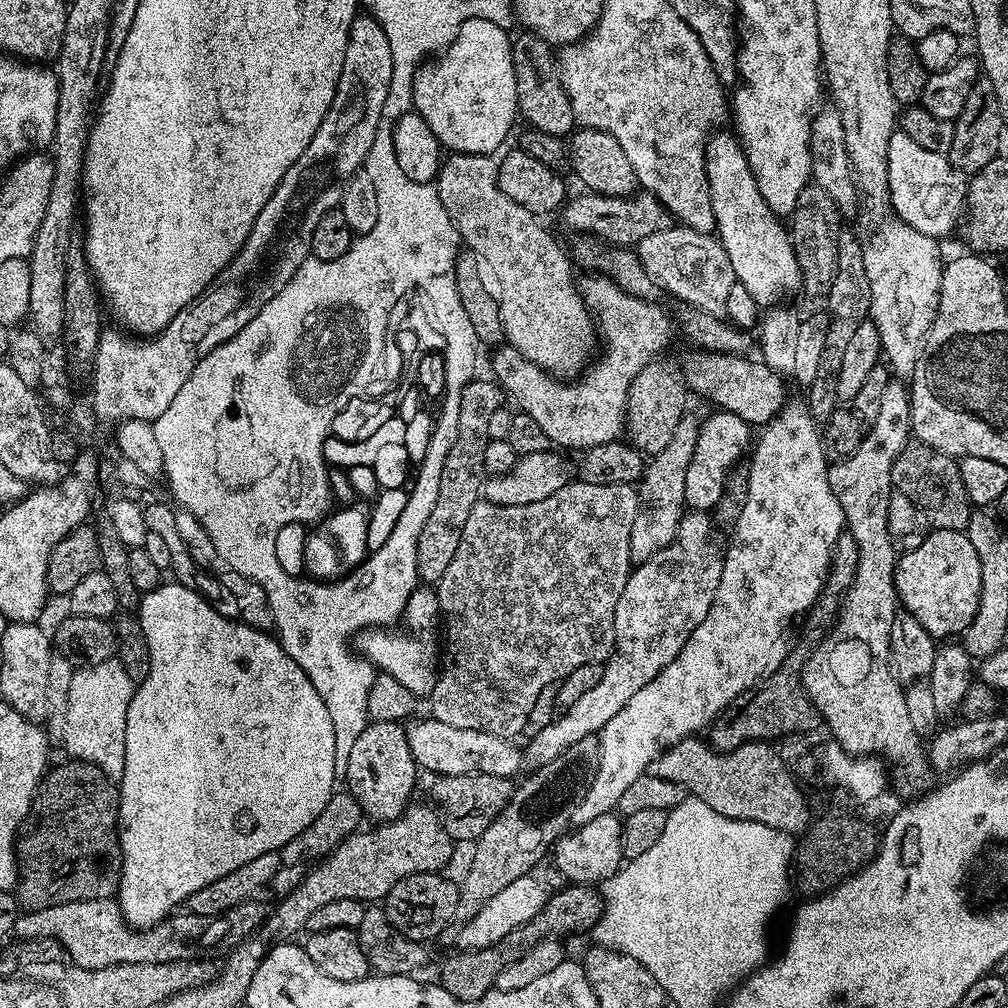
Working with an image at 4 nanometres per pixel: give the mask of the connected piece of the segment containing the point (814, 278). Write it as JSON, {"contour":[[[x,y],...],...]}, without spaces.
{"contour":[[[815,186],[802,190],[790,217],[790,235],[800,267],[803,295],[823,297],[830,290],[838,266],[838,238],[842,231],[840,223],[840,211],[836,209],[834,198],[830,198],[826,190]]]}

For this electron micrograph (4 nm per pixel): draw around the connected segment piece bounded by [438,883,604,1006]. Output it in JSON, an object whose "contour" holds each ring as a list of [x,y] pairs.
{"contour":[[[569,883],[564,887],[568,888],[562,889],[561,892],[553,891],[549,895],[548,901],[535,918],[506,934],[506,938],[502,938],[502,942],[498,942],[494,947],[457,951],[457,956],[450,957],[440,968],[440,987],[445,988],[461,1005],[475,1005],[476,1001],[496,987],[498,974],[502,974],[502,970],[506,970],[510,962],[518,962],[518,958],[522,958],[526,950],[538,946],[538,942],[565,938],[564,936],[572,936],[575,932],[591,933],[604,913],[603,895],[590,884]]]}

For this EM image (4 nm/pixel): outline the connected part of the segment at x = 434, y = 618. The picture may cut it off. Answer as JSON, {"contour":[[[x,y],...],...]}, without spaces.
{"contour":[[[418,586],[412,591],[408,605],[404,608],[403,624],[404,628],[397,627],[395,630],[385,626],[357,632],[354,648],[356,644],[355,651],[373,668],[402,682],[402,686],[406,686],[406,690],[410,690],[417,698],[424,698],[434,690],[438,675],[438,652],[436,656],[436,648],[432,643],[436,640],[436,627],[439,624],[441,627],[442,617],[435,587]]]}

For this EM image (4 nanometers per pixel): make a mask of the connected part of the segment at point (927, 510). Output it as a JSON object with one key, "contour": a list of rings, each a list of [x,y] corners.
{"contour":[[[909,442],[902,454],[898,454],[892,471],[892,487],[906,494],[906,498],[926,514],[933,529],[962,532],[974,519],[974,506],[968,501],[957,457],[942,454],[925,444]]]}

